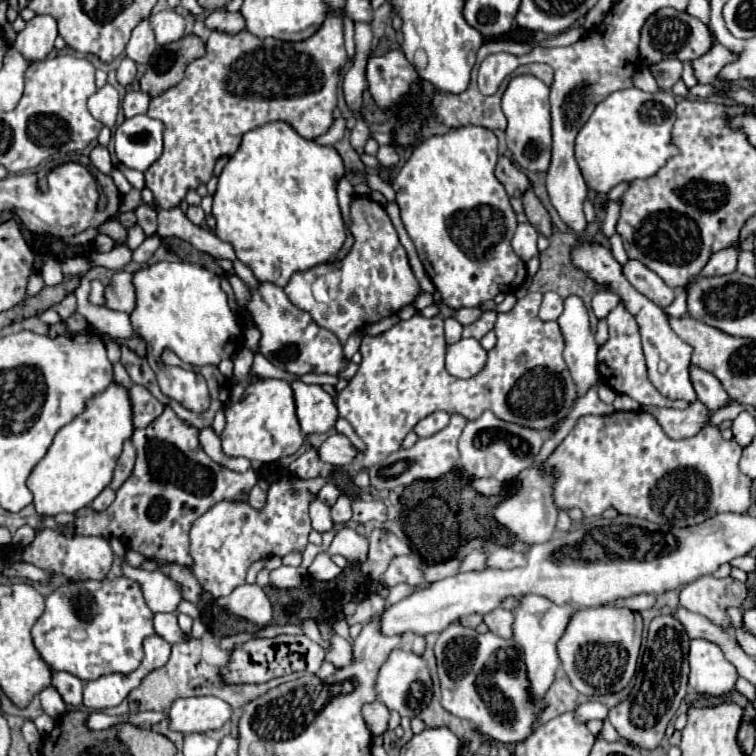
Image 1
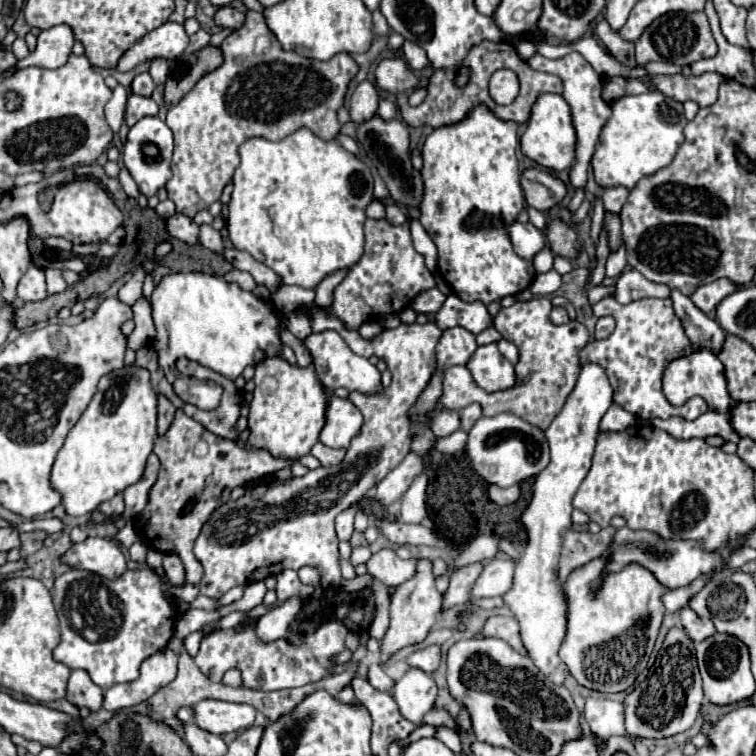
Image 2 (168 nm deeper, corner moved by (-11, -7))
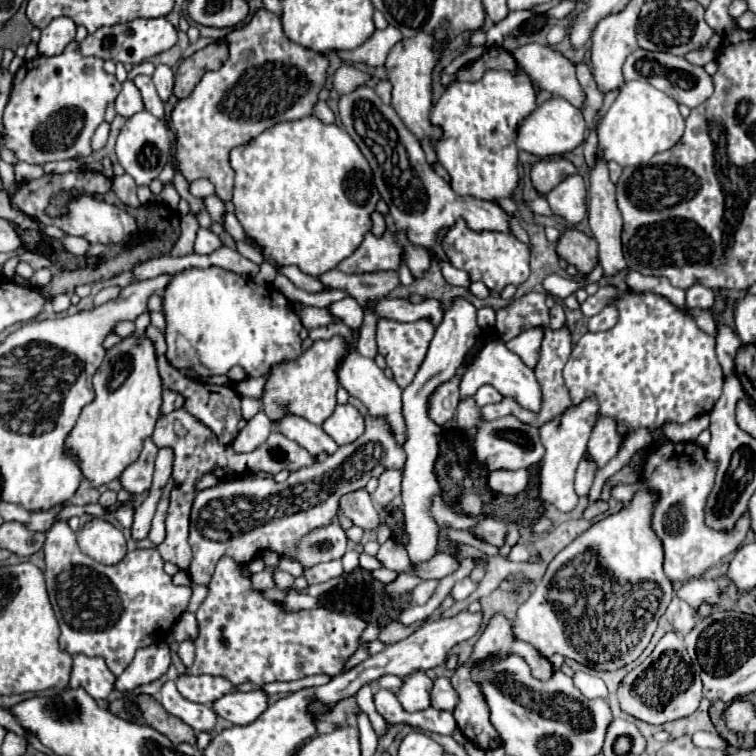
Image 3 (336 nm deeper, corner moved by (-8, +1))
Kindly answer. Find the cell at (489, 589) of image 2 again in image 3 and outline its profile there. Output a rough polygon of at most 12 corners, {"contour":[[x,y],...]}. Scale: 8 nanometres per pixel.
{"contour":[[470,577],[452,587],[450,595],[454,601],[466,599],[476,585]]}

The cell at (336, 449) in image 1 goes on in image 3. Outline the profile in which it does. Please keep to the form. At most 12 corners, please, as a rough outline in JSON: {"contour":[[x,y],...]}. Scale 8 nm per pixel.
{"contour":[[298,415],[280,417],[274,429],[314,455],[338,445],[320,425]]}

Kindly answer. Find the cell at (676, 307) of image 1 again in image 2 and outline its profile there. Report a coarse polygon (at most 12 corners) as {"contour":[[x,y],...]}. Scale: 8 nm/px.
{"contour":[[725,277],[701,285],[691,301],[711,313],[721,299],[739,287]]}

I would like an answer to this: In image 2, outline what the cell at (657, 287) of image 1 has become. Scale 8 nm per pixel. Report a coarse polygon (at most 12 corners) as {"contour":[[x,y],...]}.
{"contour":[[679,289],[671,291],[675,315],[695,345],[719,353],[723,329]]}

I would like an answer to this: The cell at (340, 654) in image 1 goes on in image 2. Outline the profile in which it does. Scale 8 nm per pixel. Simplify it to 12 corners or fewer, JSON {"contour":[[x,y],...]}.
{"contour":[[377,663],[369,667],[369,683],[379,691],[393,687]]}

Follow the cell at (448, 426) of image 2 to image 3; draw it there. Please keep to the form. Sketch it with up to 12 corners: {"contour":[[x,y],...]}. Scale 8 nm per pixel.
{"contour":[[462,371],[438,385],[428,417],[444,427],[456,413]]}

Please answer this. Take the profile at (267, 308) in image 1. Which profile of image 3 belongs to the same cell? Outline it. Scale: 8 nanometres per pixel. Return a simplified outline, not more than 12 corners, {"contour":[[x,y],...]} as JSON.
{"contour":[[350,351],[338,381],[388,423],[404,447],[402,389],[372,359]]}

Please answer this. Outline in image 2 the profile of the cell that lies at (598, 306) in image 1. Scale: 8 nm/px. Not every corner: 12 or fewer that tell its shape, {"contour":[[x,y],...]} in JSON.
{"contour":[[623,271],[615,299],[621,305],[643,297],[667,299],[671,289]]}

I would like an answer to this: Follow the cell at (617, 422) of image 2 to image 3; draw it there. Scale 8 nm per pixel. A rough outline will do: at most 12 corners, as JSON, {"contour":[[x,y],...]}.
{"contour":[[602,417],[588,441],[588,453],[604,467],[618,453],[616,421]]}

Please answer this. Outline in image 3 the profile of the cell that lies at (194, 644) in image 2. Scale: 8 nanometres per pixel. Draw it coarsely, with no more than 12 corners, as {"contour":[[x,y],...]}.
{"contour":[[182,641],[178,657],[186,667],[194,661],[194,643]]}

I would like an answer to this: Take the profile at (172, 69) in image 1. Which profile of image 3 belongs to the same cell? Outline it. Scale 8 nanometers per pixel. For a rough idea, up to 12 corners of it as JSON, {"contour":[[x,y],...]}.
{"contour":[[210,43],[188,57],[178,73],[174,95],[192,93],[206,71],[228,59],[228,47]]}

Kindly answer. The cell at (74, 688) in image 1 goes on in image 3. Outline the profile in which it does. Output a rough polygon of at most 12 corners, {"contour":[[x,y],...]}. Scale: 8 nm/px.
{"contour":[[74,655],[70,687],[94,699],[114,691],[116,675],[102,657]]}

